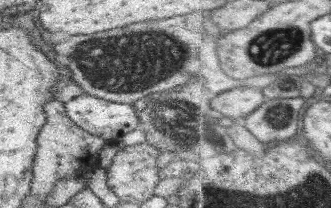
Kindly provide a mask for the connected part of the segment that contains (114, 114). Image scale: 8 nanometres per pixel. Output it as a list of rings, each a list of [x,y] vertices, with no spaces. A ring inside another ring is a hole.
[[[86,94],[74,96],[64,103],[65,114],[72,124],[91,135],[104,139],[106,143],[119,142],[121,136],[132,129],[139,128],[136,118],[138,107],[139,105],[109,102]]]

